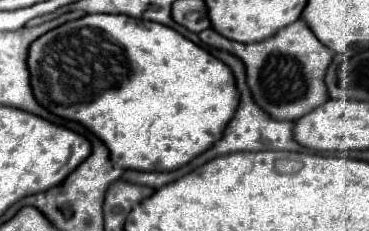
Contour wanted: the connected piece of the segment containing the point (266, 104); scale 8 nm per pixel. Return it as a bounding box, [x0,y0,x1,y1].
[200,19,336,121]

